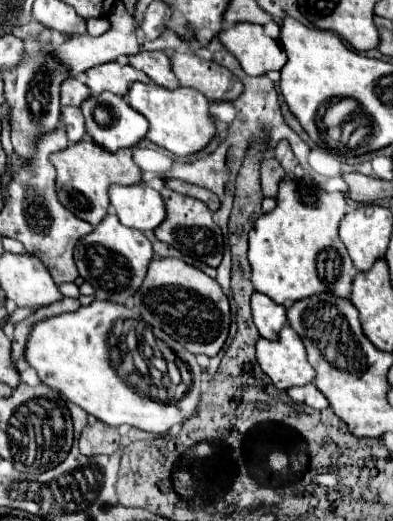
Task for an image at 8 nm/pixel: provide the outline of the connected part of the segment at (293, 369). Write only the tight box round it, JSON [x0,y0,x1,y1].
[256,325,314,389]

